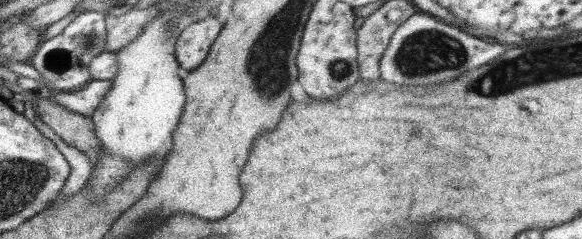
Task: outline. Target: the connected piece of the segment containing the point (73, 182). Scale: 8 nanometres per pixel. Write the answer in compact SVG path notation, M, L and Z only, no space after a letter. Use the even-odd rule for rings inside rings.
M33 117L32 125L39 131L44 138L49 139L53 143L53 147L63 156L66 160L69 171L64 184L59 191L59 195L62 197L72 197L76 194L76 190L83 188L86 184L86 180L90 176L91 166L88 159L80 151L68 146L59 136L56 136L46 124L38 118Z

